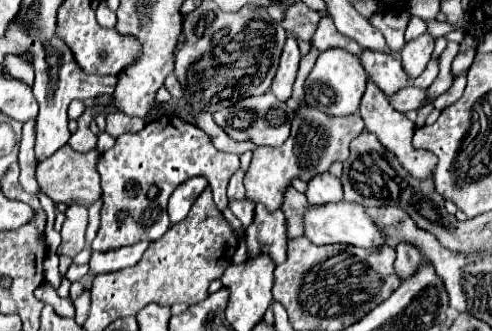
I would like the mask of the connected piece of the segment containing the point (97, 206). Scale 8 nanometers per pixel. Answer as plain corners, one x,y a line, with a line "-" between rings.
101,200
89,206
89,228
87,228
87,246
93,242
97,230
99,230
99,210
101,210

